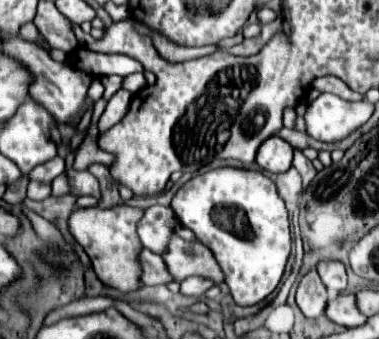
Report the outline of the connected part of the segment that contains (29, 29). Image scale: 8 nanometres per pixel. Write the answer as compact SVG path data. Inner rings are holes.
M32 22L24 24L24 28L20 30L20 36L22 36L26 42L32 42L32 44L36 44L36 46L40 46L40 48L42 48L42 44L44 44L44 42L40 42L40 34L38 34L38 30L36 30L36 26L34 26Z

